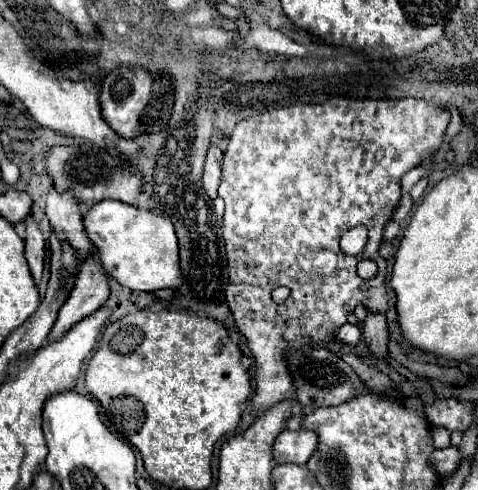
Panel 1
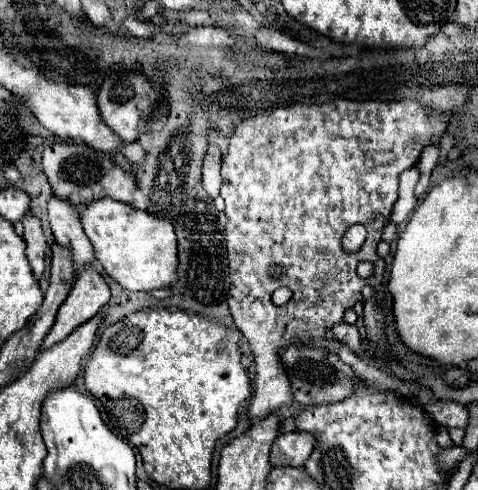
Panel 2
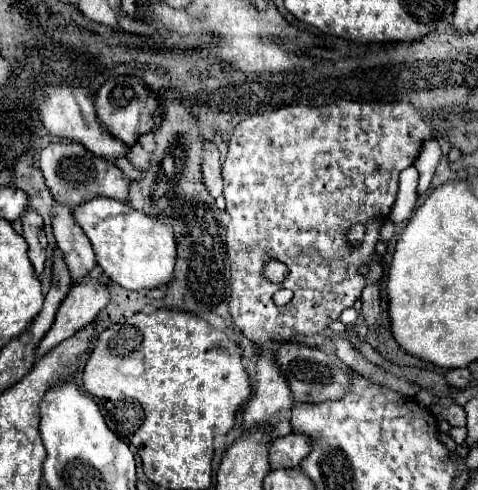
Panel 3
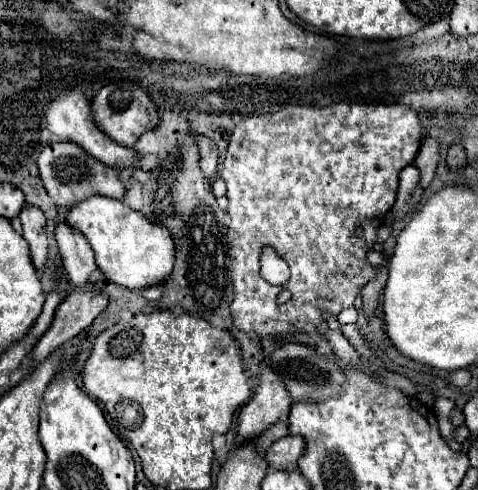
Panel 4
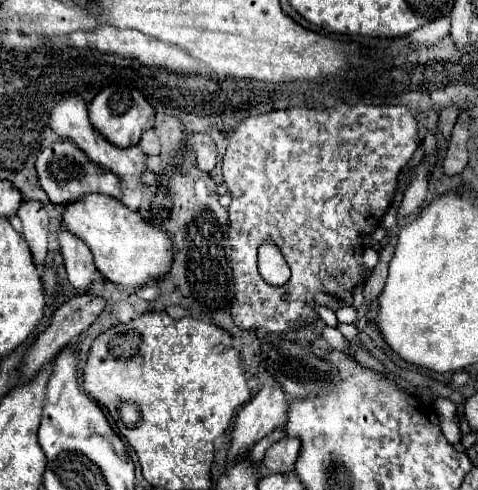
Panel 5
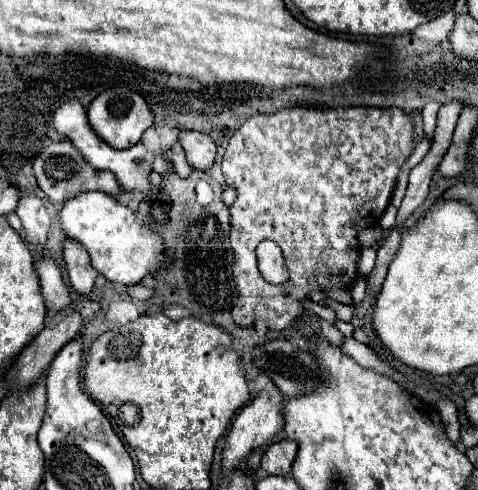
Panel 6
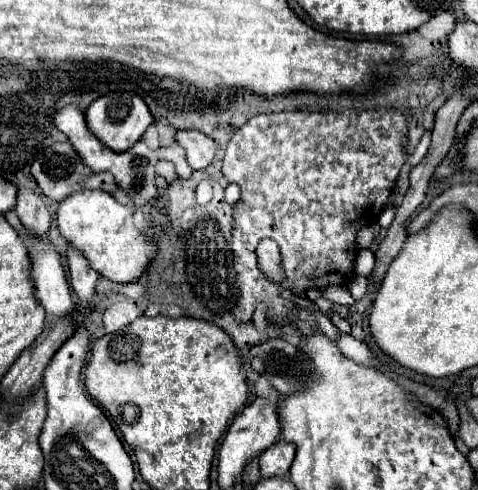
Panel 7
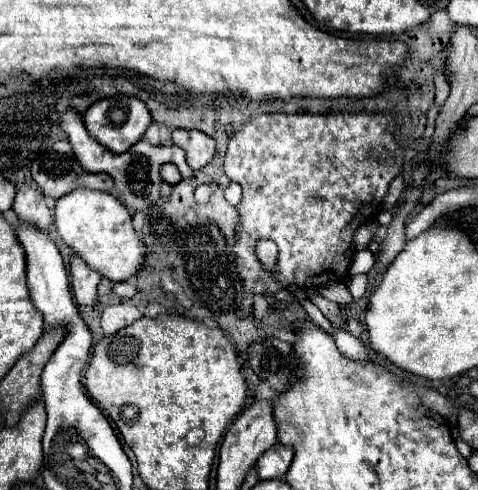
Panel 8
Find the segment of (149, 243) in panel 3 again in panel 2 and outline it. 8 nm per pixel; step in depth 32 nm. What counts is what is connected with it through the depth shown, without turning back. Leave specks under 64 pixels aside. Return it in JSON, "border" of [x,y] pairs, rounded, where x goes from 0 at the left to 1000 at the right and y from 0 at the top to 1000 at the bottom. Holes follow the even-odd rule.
{"border":[[[201,408],[192,416],[184,416],[176,429],[167,429],[167,449],[176,461],[180,482],[188,486],[197,514],[201,514],[201,531],[218,543],[218,555],[238,567],[255,588],[268,592],[326,592],[326,588],[356,588],[364,580],[372,580],[372,506],[368,506],[368,478],[364,478],[364,461],[351,449],[339,449],[305,429],[289,429],[272,416],[247,412],[247,408]]]}

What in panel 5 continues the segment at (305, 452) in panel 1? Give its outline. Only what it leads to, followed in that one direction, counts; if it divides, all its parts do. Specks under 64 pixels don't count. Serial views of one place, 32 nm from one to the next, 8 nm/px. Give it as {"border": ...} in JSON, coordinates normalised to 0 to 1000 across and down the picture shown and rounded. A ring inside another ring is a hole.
{"border":[[[594,890],[586,902],[569,906],[556,918],[556,931],[548,943],[565,963],[611,963],[623,922],[628,922],[628,898]]]}

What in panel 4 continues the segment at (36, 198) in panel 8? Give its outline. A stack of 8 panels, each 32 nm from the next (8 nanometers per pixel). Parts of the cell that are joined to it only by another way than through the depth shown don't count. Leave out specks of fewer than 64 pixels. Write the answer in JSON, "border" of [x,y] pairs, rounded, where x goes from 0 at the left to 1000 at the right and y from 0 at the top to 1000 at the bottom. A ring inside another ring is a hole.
{"border":[[[54,420],[42,433],[42,449],[50,461],[46,482],[54,486],[54,494],[63,498],[63,527],[67,539],[79,555],[88,555],[92,535],[96,535],[96,506],[100,506],[100,490],[96,490],[96,445],[79,424]]]}

